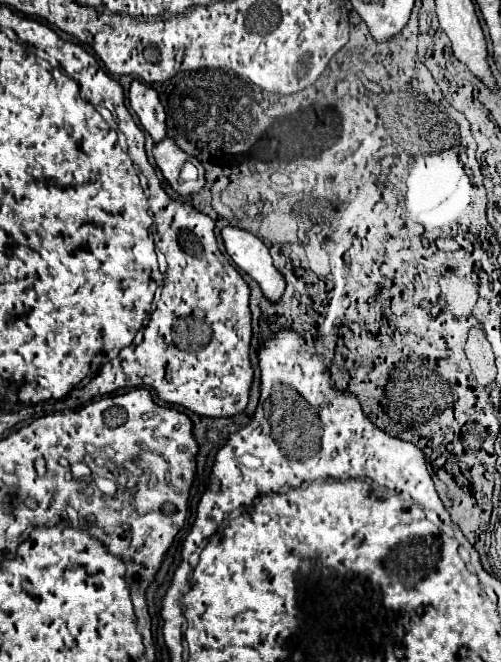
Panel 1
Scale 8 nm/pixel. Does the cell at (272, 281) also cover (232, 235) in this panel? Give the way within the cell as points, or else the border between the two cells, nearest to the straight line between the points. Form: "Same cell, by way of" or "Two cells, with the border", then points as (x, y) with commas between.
Same cell, by way of (250, 258)

